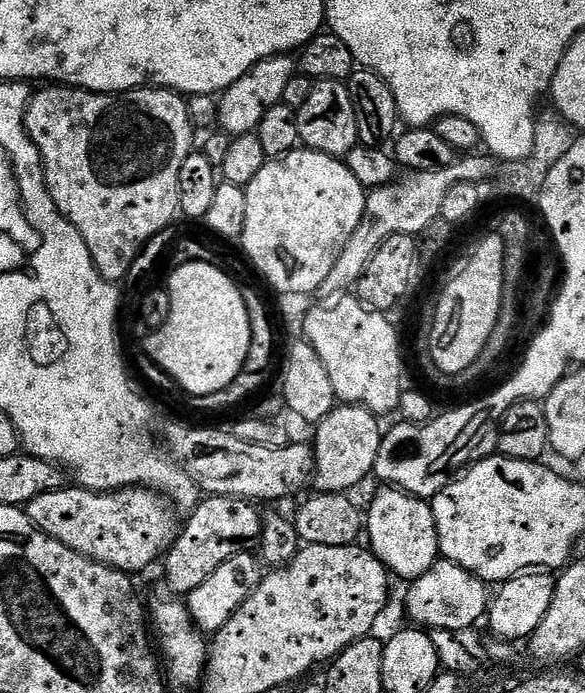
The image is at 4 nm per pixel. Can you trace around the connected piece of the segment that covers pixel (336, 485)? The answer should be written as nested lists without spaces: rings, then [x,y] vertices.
[[[350,404],[333,408],[332,413],[320,421],[315,429],[317,432],[314,451],[321,493],[347,493],[347,488],[362,483],[371,474],[372,468],[374,472],[380,459],[382,443],[382,431],[380,432],[380,424],[376,420],[379,419],[367,408],[361,408],[359,404]]]

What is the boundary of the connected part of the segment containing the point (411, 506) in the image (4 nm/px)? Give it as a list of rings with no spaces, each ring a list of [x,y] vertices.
[[[391,486],[383,490],[373,498],[372,509],[366,512],[366,536],[372,539],[371,551],[389,573],[397,572],[405,582],[411,582],[429,572],[442,556],[432,505],[427,499],[409,496]]]

